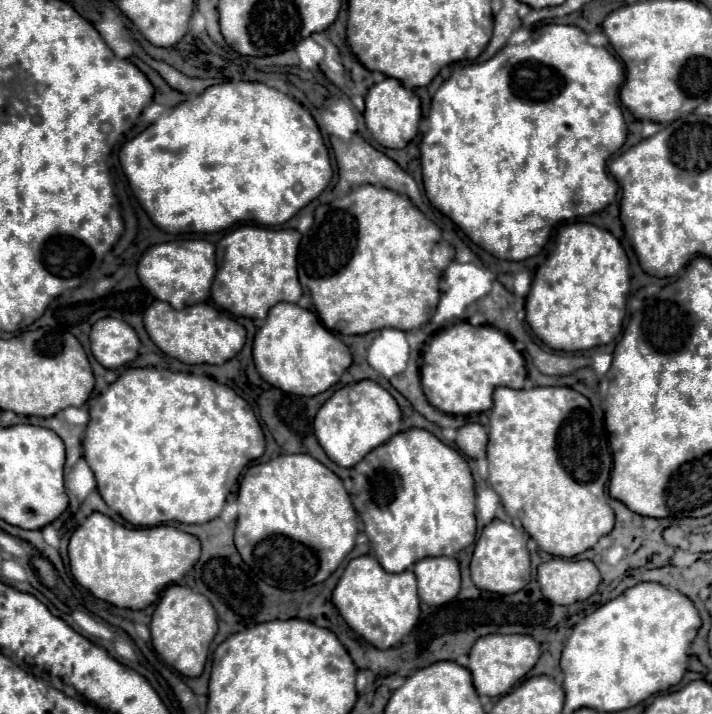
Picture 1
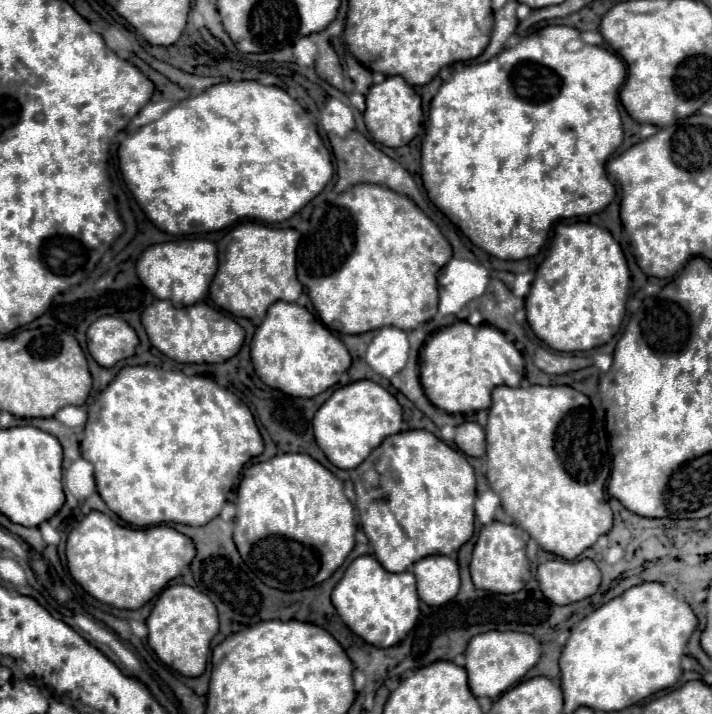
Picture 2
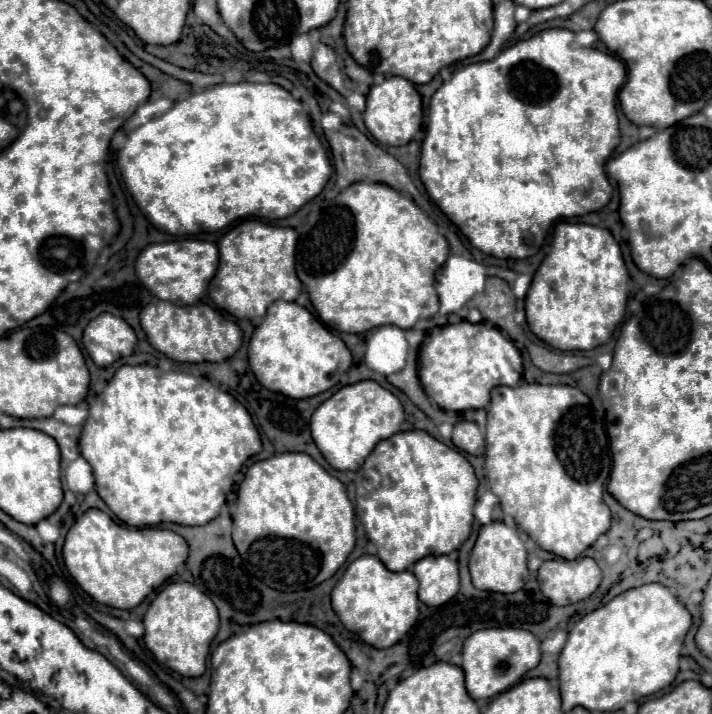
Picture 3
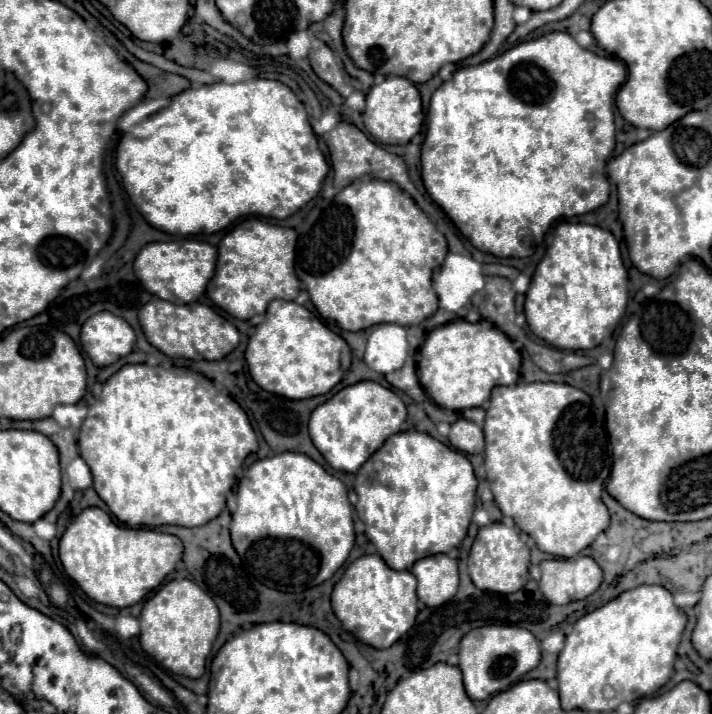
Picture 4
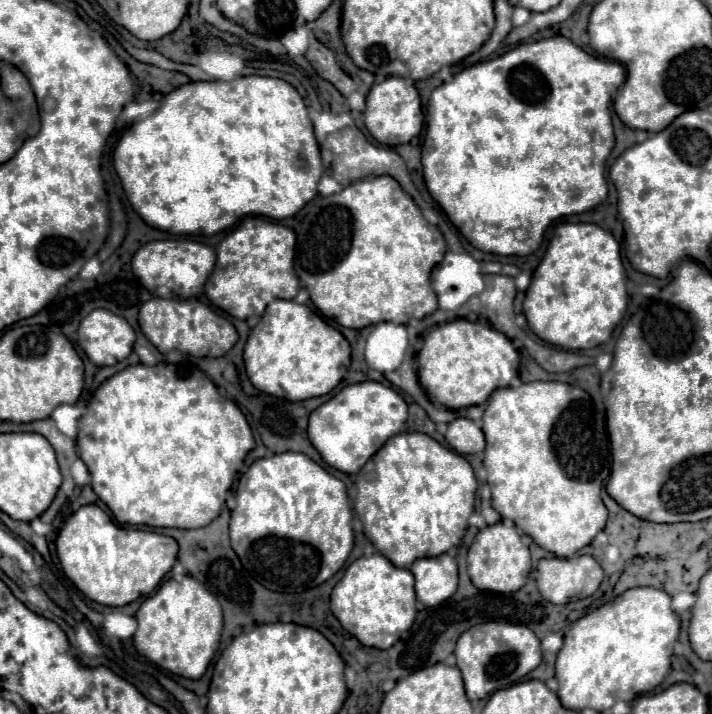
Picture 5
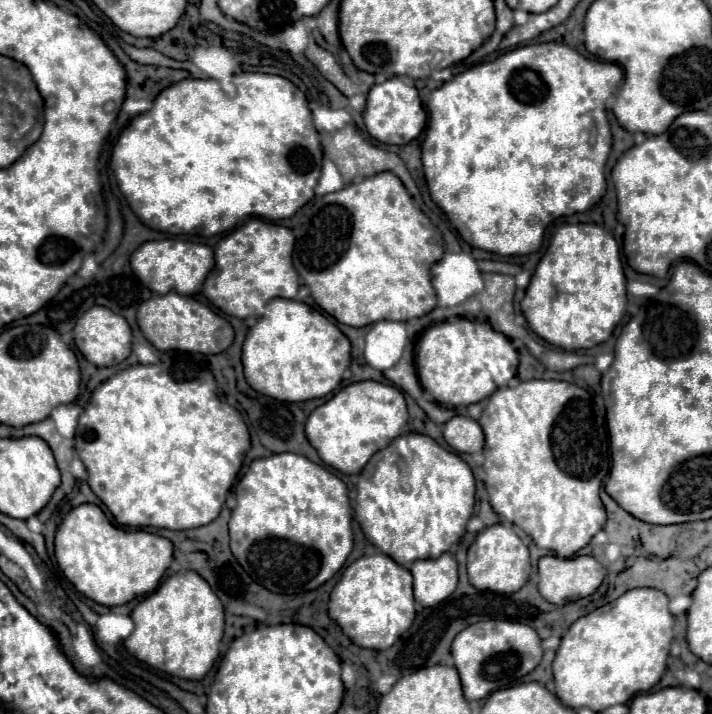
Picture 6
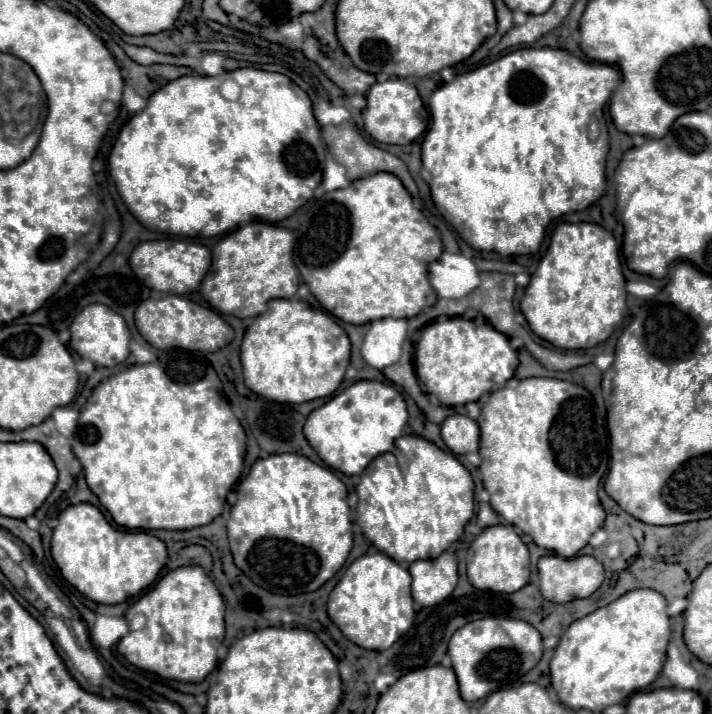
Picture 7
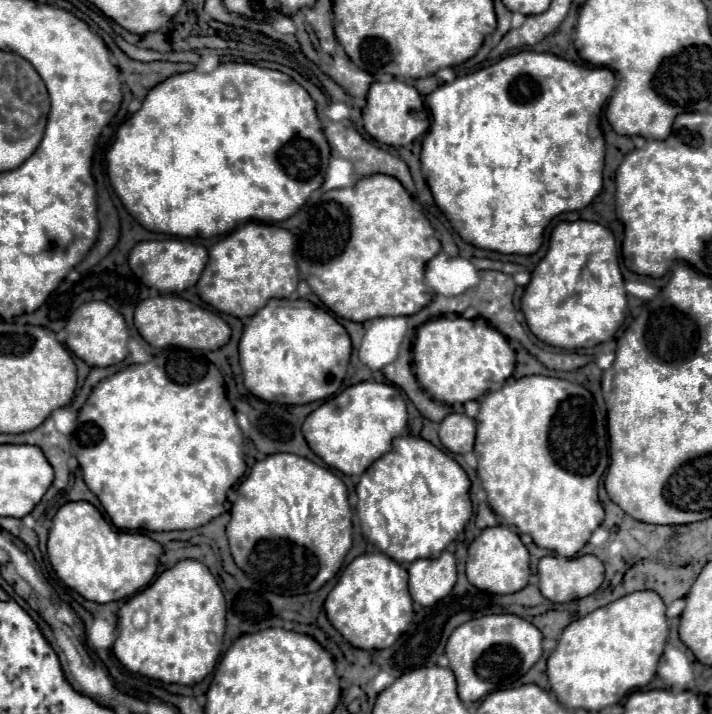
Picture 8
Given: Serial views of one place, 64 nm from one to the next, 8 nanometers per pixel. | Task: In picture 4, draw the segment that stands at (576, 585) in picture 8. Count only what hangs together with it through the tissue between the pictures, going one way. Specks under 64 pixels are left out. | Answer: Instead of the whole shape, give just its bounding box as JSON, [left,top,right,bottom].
[540,556,602,604]

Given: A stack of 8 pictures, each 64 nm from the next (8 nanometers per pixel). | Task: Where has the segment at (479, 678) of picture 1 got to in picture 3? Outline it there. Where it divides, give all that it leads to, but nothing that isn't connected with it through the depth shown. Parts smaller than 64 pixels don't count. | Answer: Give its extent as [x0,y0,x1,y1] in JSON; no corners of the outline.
[462,626,540,698]

